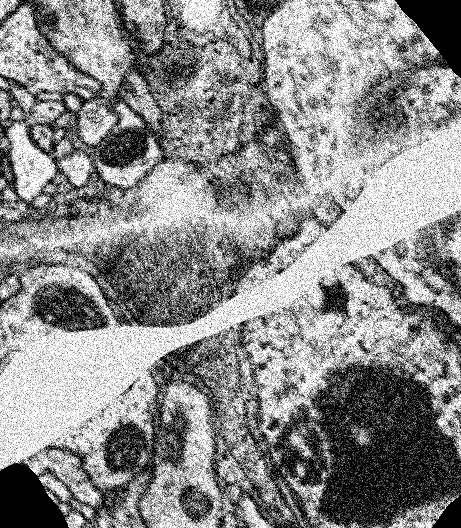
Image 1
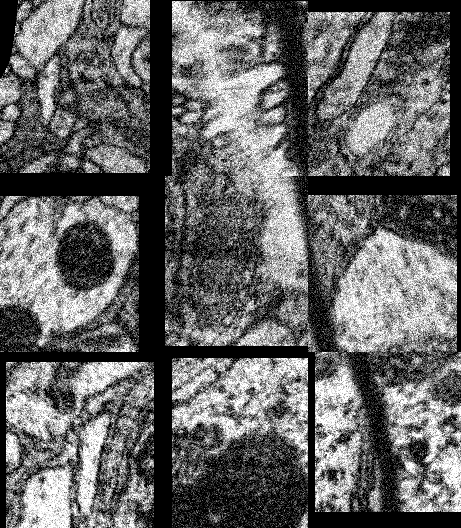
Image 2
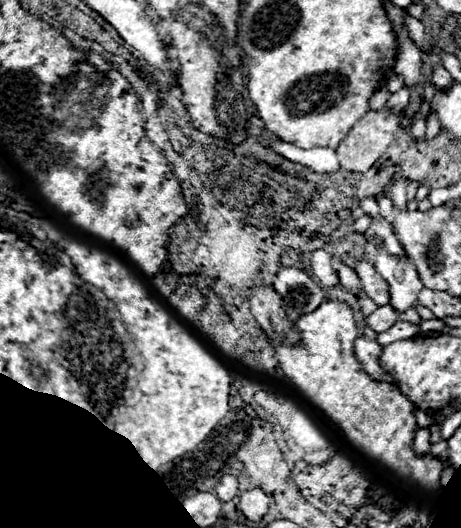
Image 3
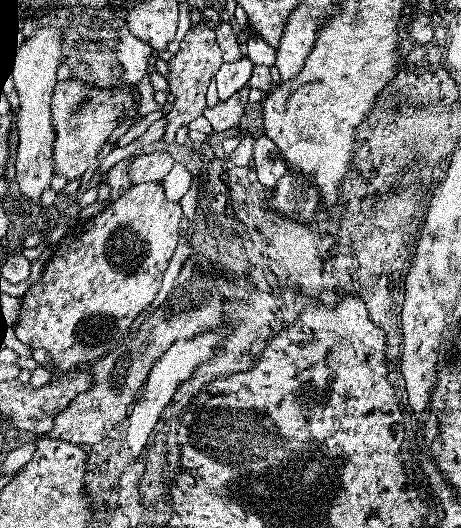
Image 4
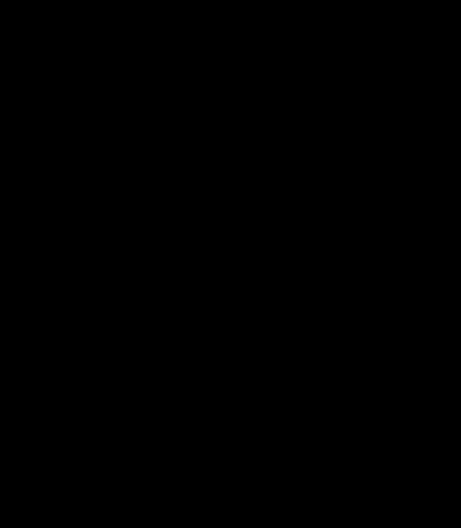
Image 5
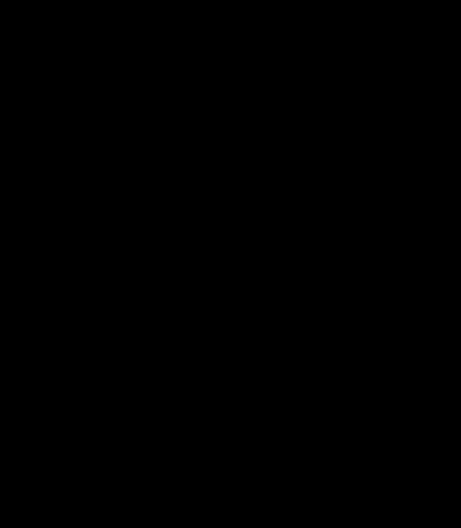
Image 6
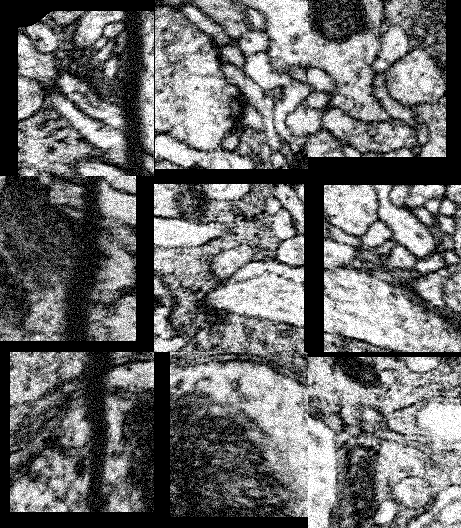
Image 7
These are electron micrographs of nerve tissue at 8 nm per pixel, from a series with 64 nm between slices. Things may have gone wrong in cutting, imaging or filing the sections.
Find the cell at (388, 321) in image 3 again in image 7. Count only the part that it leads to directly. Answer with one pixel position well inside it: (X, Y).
(402, 258)

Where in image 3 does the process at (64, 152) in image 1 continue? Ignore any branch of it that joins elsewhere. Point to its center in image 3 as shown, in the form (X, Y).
(345, 277)

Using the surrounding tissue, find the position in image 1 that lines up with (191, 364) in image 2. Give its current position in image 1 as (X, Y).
(227, 383)

